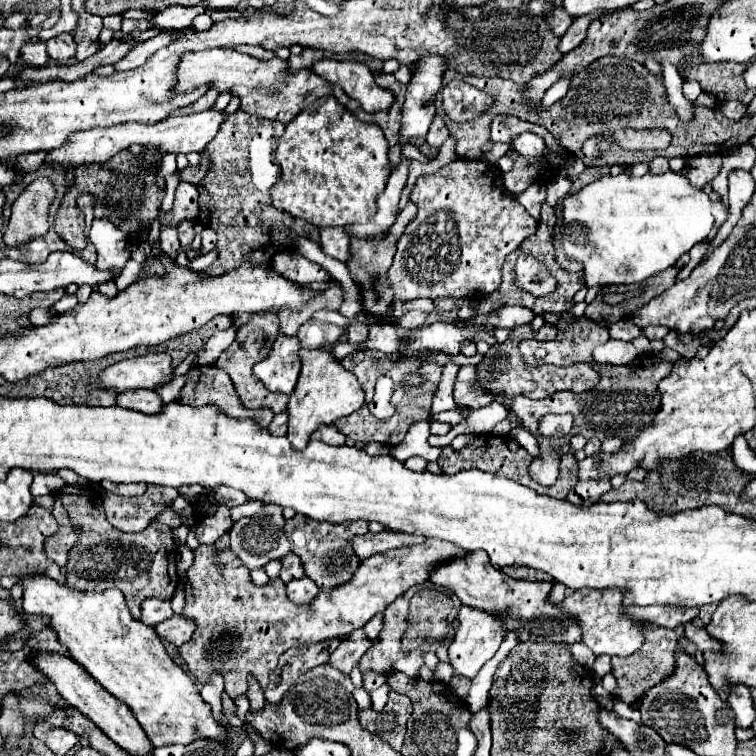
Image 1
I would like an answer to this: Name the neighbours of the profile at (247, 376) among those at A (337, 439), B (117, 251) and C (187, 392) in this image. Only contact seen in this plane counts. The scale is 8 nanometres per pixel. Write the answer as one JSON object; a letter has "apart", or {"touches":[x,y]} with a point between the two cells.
{"A":"apart","B":"apart","C":{"touches":[225,372]}}

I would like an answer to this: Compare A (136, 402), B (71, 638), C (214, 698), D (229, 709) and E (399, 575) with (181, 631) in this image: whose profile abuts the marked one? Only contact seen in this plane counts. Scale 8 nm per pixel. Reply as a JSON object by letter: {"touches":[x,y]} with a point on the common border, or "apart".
{"A":"apart","B":{"touches":[157,635]},"C":"apart","D":"apart","E":{"touches":[192,632]}}

